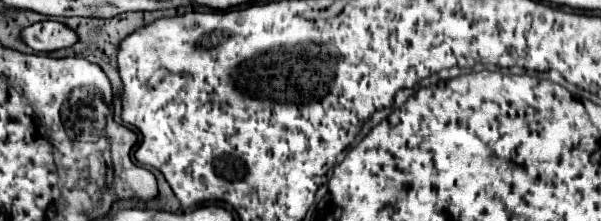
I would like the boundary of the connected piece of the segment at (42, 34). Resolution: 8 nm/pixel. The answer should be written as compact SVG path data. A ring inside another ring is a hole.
M40 21L26 27L20 39L36 53L52 53L76 43L76 33L56 21Z

